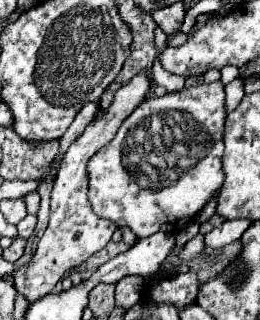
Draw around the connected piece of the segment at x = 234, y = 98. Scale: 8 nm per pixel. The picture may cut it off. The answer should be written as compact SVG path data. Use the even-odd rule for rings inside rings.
M236 78L230 84L226 84L226 92L228 92L226 108L228 108L228 112L232 112L240 104L240 100L244 96L244 78Z

